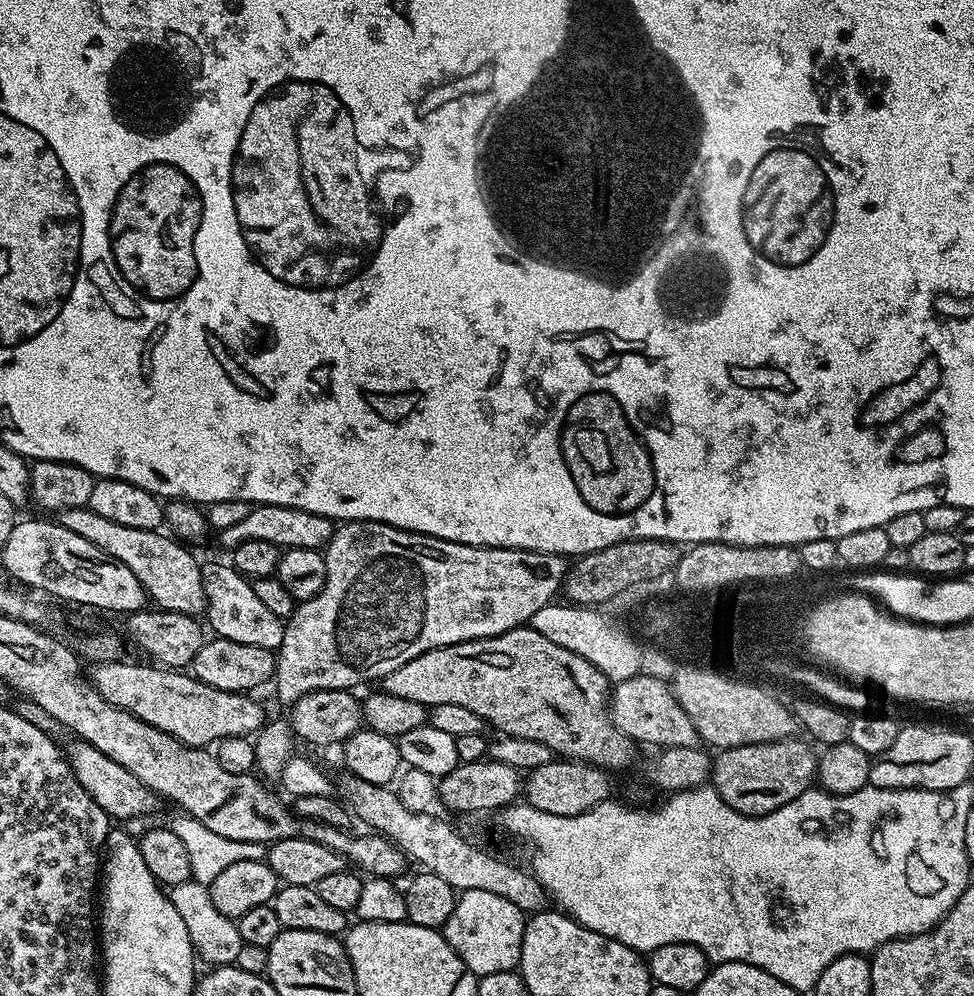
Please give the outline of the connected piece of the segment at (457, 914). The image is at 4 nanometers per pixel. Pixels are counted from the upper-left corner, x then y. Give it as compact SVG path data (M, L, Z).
M466 890L457 895L454 914L450 914L444 923L442 935L445 942L456 951L458 958L462 958L466 967L479 978L486 974L515 972L519 969L525 923L525 913L514 906L514 902L506 902L506 898L498 898L498 894L490 894L486 890Z

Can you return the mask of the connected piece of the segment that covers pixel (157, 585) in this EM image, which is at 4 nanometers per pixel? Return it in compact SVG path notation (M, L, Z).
M89 507L59 513L58 520L74 530L74 534L82 534L86 542L94 542L98 550L130 566L130 571L138 578L138 582L142 582L149 601L157 609L194 617L199 617L205 611L201 561L196 561L179 539L168 534L163 536L160 530L151 532L134 530L134 526L118 526L118 522L110 522L110 518L102 518L102 514L94 514Z

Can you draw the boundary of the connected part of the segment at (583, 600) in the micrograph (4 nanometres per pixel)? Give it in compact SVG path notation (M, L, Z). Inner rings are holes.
M619 540L614 546L606 546L597 552L588 552L569 567L562 585L562 596L565 596L563 599L569 605L575 606L604 606L604 603L607 605L616 594L621 594L628 586L651 580L660 582L667 572L668 575L675 573L681 551L681 545L672 544L669 540Z

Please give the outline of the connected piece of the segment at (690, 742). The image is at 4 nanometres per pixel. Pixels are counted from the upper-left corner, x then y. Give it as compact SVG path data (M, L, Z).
M639 674L617 683L610 692L610 711L616 729L637 745L656 744L657 749L701 747L702 741L694 722L690 722L690 714L682 710L671 687L658 677Z

